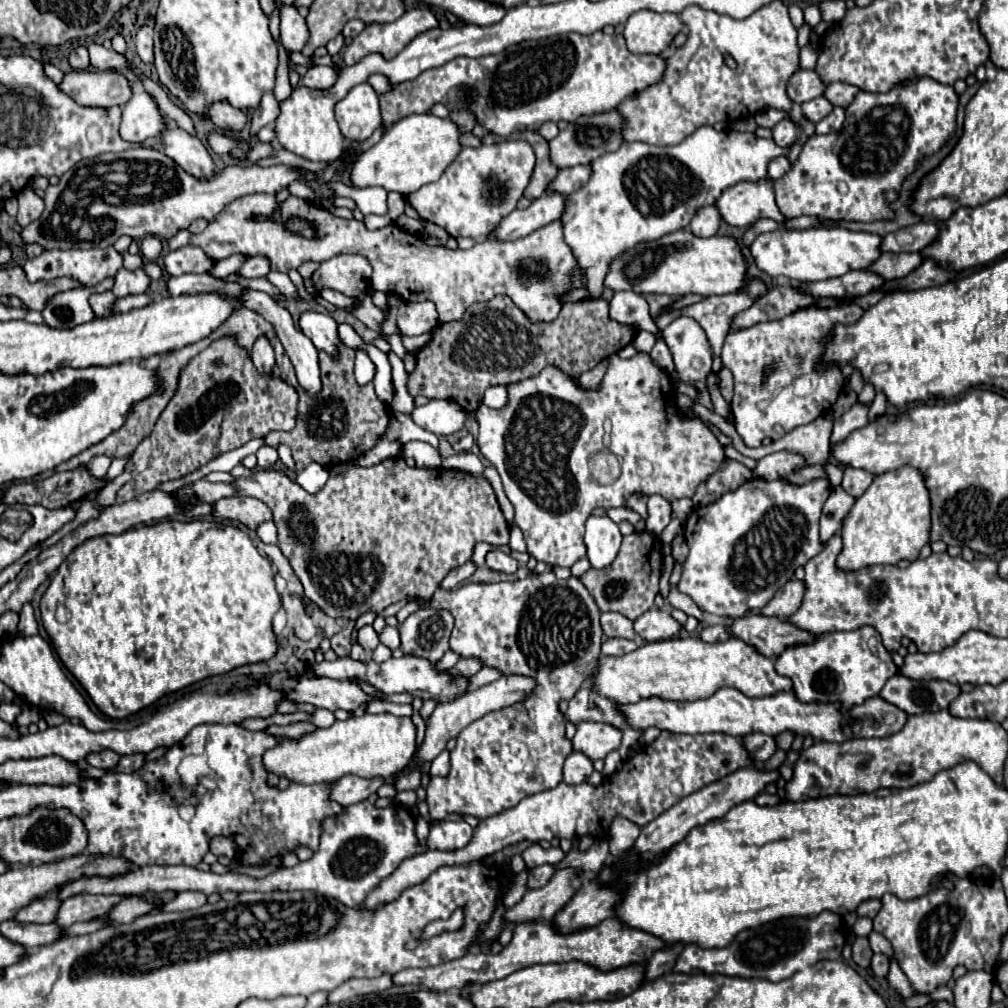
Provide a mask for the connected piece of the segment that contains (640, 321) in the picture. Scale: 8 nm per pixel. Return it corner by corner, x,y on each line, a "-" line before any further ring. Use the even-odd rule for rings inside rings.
618,291
610,301
610,319
624,323
626,327
636,327
636,331
650,331
660,335
656,323
650,317
648,303
642,295
632,291

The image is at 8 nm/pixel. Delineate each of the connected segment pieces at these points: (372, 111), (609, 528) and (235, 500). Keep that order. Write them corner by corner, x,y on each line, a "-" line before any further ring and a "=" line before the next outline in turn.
368,83
356,85
338,105
336,119
348,141
366,141
380,125
380,101
=
590,517
586,521
586,549
590,565
596,569
608,567
620,551
622,535
610,517
=
242,495
224,497
212,503
212,515
218,519
238,521
248,529
256,529
262,521
272,519
272,511
266,503
254,497
242,497

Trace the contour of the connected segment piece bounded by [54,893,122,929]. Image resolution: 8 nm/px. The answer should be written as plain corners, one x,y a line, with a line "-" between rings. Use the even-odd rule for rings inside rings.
88,893
68,897
66,901
62,901
54,923
60,923
60,927
64,929
76,921
90,921
94,917
108,913
110,907
120,899
122,899
120,895
88,895

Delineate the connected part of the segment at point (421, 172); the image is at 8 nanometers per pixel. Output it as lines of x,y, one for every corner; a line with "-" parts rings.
432,113
404,117
394,123
392,129
388,127
384,137
374,147
370,147
358,157
350,171
352,183
354,187
380,185
386,191
398,191
400,195
414,193
422,185
440,179
446,167
456,159
462,149
460,135
462,131
450,117
442,119

